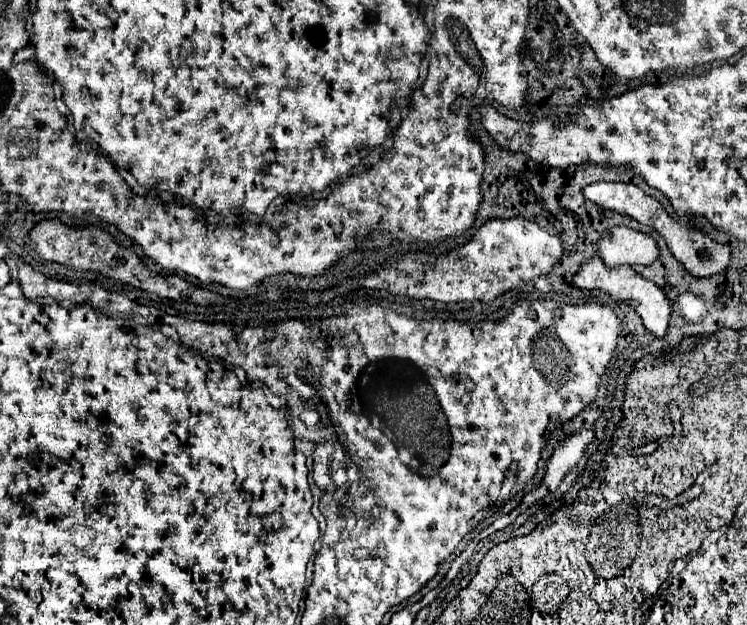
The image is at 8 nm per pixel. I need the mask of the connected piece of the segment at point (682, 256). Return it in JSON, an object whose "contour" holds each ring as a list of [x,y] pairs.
{"contour":[[[594,182],[594,184],[584,188],[584,194],[590,202],[596,202],[602,208],[616,210],[620,214],[626,214],[626,216],[638,220],[640,224],[646,224],[646,226],[654,228],[660,236],[664,236],[664,240],[666,240],[668,248],[672,250],[672,254],[676,256],[676,260],[682,262],[692,276],[708,278],[708,276],[716,276],[716,274],[722,274],[722,272],[728,270],[728,266],[730,266],[730,244],[720,244],[716,240],[708,238],[704,232],[676,222],[662,208],[662,204],[658,200],[644,194],[638,186],[624,184],[624,182],[616,182],[616,184],[612,184],[612,182]]]}

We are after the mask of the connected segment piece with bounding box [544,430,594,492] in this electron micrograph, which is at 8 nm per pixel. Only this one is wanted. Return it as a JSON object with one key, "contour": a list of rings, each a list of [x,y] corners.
{"contour":[[[580,430],[554,448],[554,454],[548,460],[544,474],[544,484],[548,486],[550,492],[554,492],[562,484],[564,476],[576,468],[592,440],[594,440],[592,430]]]}

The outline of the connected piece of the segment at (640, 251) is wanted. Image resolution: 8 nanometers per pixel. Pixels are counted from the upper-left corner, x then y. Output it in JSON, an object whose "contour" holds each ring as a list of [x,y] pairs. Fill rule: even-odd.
{"contour":[[[616,226],[598,240],[598,254],[608,266],[636,266],[658,260],[658,246],[650,234]]]}

